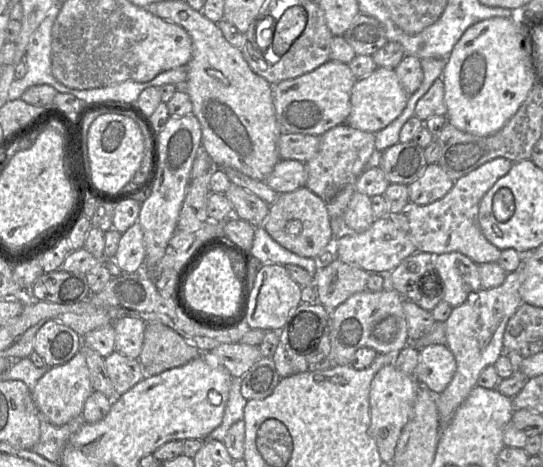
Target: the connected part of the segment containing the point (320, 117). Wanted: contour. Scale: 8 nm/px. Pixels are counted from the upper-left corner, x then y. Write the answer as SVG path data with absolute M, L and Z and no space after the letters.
M328 60L315 70L294 79L272 84L276 117L282 133L321 136L347 121L351 111L351 91L357 81L348 64Z

